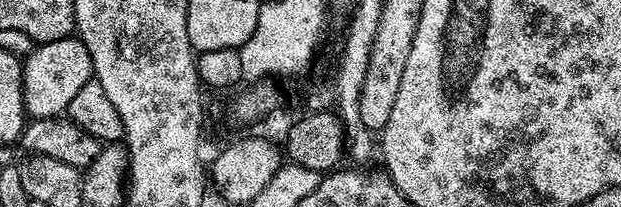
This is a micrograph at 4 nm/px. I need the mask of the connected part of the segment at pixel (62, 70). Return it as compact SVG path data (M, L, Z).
M71 34L47 44L38 44L22 60L22 93L27 117L35 120L61 117L80 86L84 86L84 82L92 79L93 75L92 58L77 35Z

